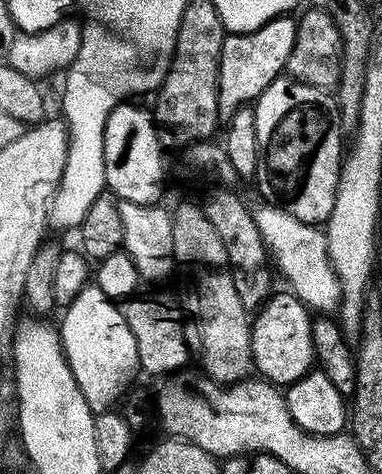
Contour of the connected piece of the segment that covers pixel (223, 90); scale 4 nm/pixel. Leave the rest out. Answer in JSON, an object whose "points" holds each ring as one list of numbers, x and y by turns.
{"points":[[290,16,268,20,260,28,247,34,227,33,220,48,220,76,218,77,218,116,229,120,241,106,250,106,277,78,283,77,288,56,296,44,297,21]]}

